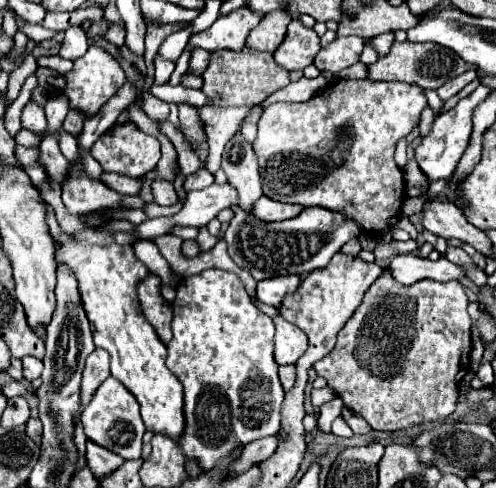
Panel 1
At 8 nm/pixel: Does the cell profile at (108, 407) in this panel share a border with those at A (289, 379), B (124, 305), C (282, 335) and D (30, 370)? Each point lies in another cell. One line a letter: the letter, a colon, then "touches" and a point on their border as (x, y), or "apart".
A: apart
B: touches (134, 396)
C: apart
D: apart

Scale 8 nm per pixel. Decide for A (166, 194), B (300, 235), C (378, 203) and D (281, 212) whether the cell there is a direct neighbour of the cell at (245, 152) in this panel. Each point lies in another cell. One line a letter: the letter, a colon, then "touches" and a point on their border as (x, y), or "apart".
A: apart
B: touches (245, 212)
C: touches (259, 168)
D: touches (254, 203)

